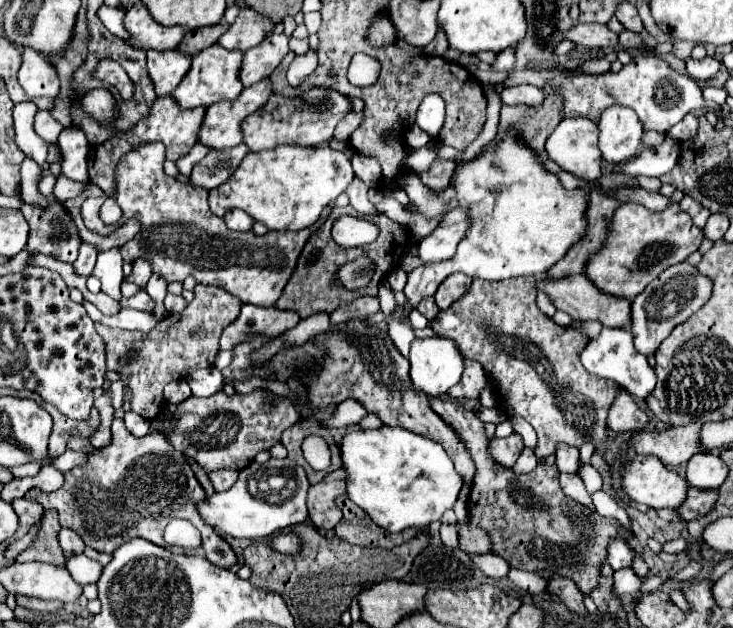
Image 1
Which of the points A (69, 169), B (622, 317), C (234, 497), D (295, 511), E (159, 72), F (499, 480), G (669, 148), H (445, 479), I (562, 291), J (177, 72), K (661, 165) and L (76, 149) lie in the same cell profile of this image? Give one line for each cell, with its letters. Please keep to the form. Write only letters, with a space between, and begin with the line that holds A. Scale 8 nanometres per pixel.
A L
B I
C D
E J
F
G K
H

